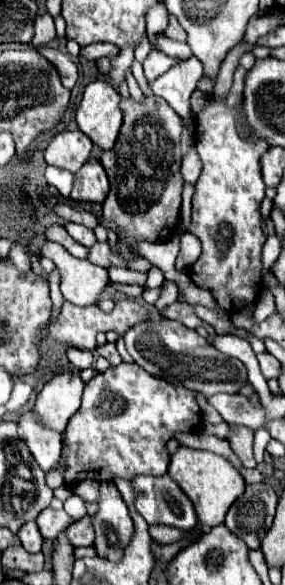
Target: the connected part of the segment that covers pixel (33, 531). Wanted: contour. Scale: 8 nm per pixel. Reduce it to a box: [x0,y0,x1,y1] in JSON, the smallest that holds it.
[18,521,42,553]

